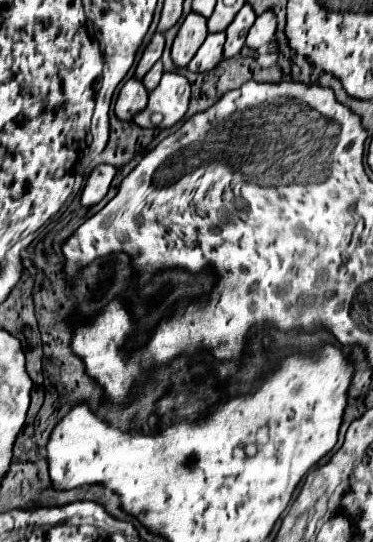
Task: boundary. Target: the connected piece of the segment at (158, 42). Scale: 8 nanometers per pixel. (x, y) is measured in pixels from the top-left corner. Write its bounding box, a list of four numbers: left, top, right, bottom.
[136,32,164,80]

